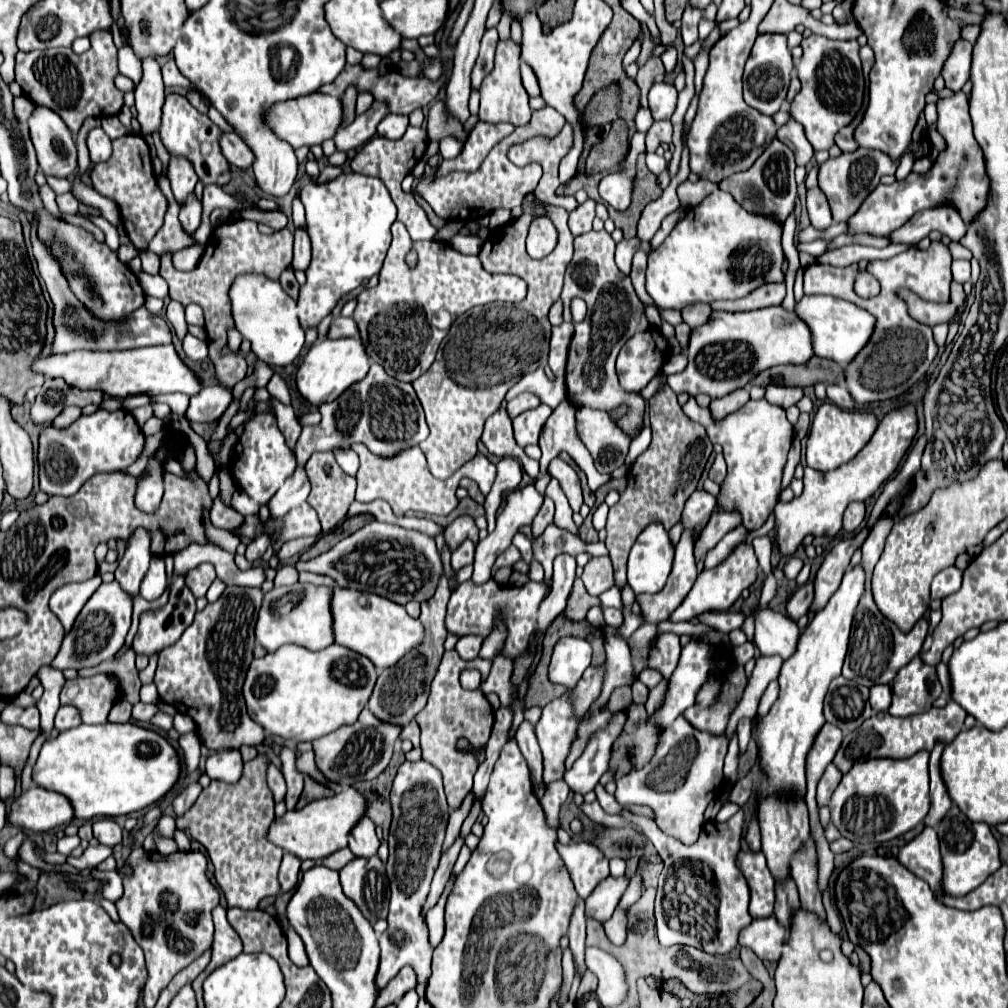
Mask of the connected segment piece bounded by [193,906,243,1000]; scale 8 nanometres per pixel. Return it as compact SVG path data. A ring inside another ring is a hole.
M217 906L213 910L213 922L215 922L215 938L213 938L213 956L209 966L203 970L203 974L197 976L197 980L193 982L197 1000L203 1000L203 980L221 964L227 964L229 960L233 960L235 956L239 956L243 952L241 946L241 938L239 934L233 930L233 926L227 920L227 910L223 906Z

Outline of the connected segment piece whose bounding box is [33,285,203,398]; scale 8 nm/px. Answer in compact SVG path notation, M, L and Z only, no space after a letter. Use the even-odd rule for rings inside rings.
M42 289L43 296L48 303L49 310L46 320L47 334L43 352L39 362L33 364L35 372L41 372L45 376L63 378L67 384L81 388L81 390L103 390L109 396L115 398L127 398L133 394L171 394L171 392L183 392L187 396L195 396L199 390L203 390L201 378L185 366L185 362L175 352L173 344L167 346L149 346L149 348L137 348L137 350L123 350L123 352L91 352L91 350L77 350L69 354L53 354L52 343L55 329L52 323L53 305L47 290Z

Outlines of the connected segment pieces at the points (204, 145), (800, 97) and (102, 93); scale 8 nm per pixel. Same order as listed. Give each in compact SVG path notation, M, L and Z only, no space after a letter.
M167 94L159 134L161 134L161 140L163 140L169 154L179 154L179 156L185 156L193 162L195 172L203 180L203 184L215 182L215 184L223 186L229 182L229 162L225 160L225 156L221 154L221 148L219 148L221 130L205 114L199 114L191 106L187 96Z
M813 34L809 38L803 38L801 48L803 56L795 66L801 80L801 92L791 102L791 116L799 124L803 124L813 150L829 150L831 146L835 146L835 134L851 124L851 120L863 106L865 80L861 72L859 44L857 40L841 42Z
M97 30L91 34L91 50L85 54L75 54L71 48L49 48L49 50L33 50L33 52L17 52L15 64L15 80L23 88L23 94L39 106L47 106L55 110L65 124L71 128L73 136L77 136L85 118L105 118L115 116L123 108L123 96L113 84L113 78L119 74L117 70L117 48L113 38L105 30Z

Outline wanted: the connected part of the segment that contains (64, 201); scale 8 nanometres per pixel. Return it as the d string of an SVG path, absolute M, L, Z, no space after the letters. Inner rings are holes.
M67 192L67 194L61 194L61 196L57 196L57 206L59 206L59 210L63 212L63 214L75 214L77 212L77 198L71 194L71 192Z

